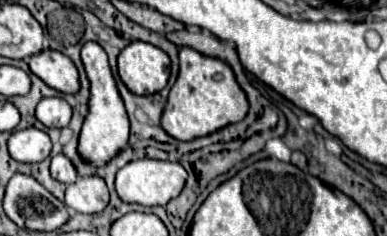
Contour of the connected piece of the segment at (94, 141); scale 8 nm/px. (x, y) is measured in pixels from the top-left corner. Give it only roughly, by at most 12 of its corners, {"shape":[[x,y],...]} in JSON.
{"shape":[[82,47],[90,81],[78,151],[108,163],[128,145],[128,115],[108,57]]}

